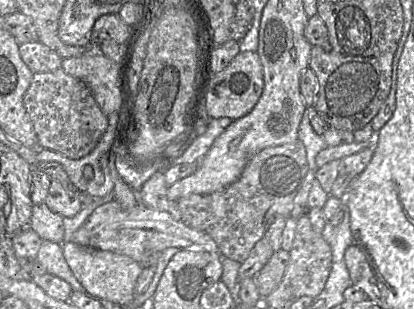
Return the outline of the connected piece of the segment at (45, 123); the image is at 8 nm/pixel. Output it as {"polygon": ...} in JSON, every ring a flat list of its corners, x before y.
{"polygon":[[62,68,34,73,23,96,23,104,33,124,39,146,73,160,91,153,108,127,107,116,99,108,90,89]]}

